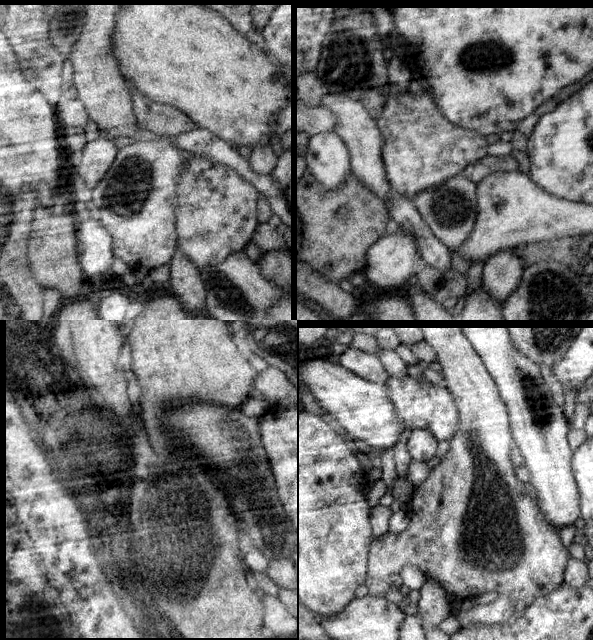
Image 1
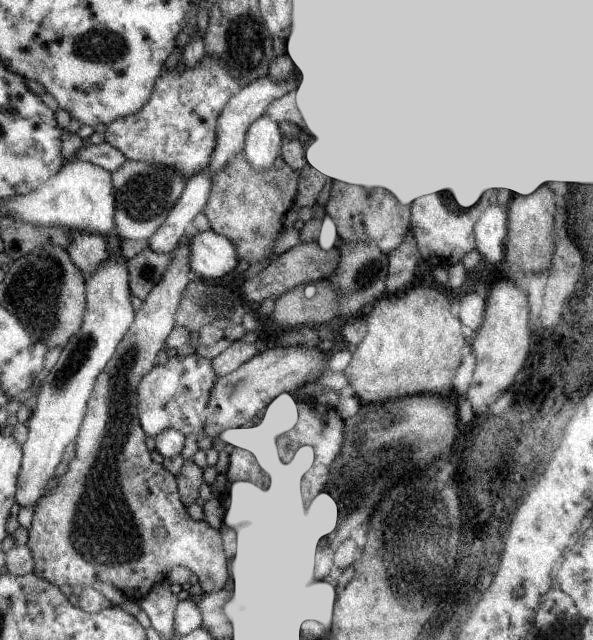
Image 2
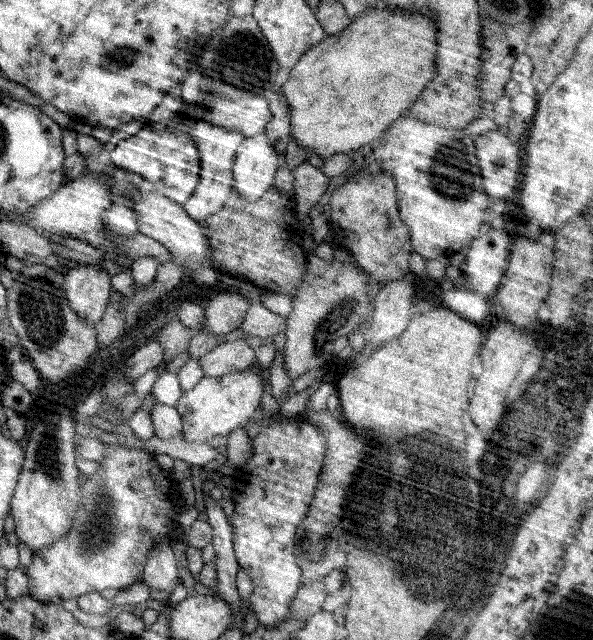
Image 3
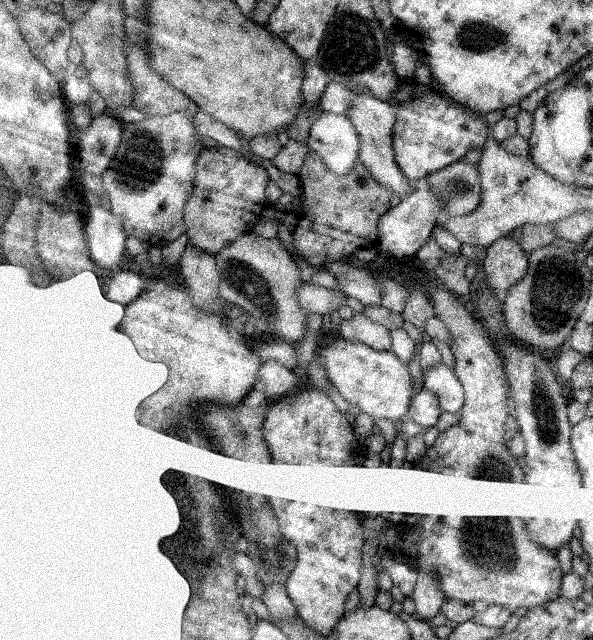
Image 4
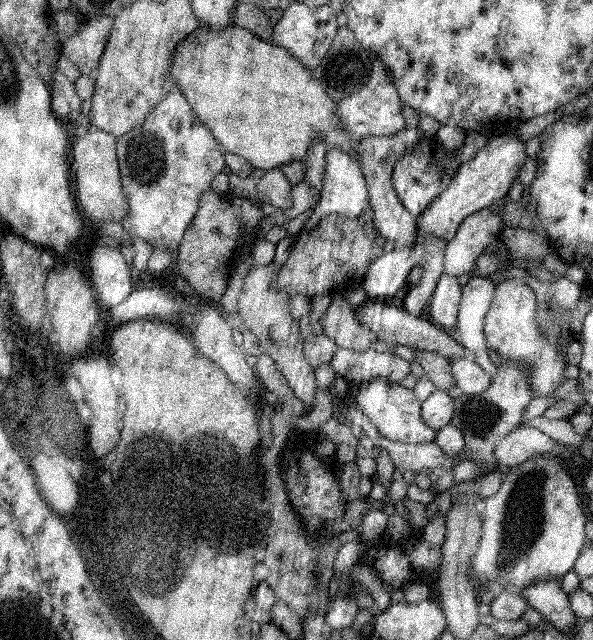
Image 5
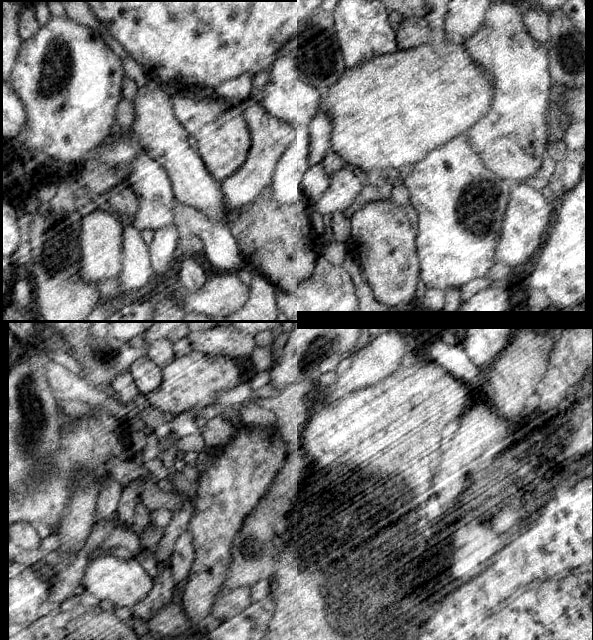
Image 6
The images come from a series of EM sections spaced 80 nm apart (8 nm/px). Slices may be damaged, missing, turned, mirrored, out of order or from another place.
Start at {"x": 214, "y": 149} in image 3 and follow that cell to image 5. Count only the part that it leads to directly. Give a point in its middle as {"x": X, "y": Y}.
{"x": 378, "y": 156}

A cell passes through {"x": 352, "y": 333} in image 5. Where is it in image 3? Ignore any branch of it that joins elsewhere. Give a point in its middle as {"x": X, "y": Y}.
{"x": 258, "y": 322}

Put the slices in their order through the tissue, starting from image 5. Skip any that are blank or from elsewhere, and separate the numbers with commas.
5, 6, 3, 4, 1, 2

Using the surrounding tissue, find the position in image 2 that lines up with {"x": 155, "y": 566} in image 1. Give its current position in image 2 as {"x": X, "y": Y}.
{"x": 442, "y": 569}

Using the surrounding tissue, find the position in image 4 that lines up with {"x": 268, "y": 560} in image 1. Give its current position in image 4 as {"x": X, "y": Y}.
{"x": 261, "y": 576}

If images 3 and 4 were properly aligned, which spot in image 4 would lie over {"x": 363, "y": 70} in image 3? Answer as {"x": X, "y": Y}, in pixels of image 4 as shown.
{"x": 231, "y": 60}

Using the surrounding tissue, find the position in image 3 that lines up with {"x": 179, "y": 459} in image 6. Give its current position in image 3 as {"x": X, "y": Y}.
{"x": 215, "y": 487}

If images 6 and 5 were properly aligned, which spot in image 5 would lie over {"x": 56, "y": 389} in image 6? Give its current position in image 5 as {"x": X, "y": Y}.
{"x": 514, "y": 456}

